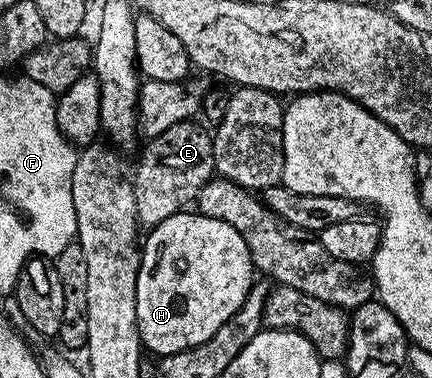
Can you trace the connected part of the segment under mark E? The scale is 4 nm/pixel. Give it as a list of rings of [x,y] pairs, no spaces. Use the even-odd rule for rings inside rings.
[[[186,122],[176,124],[163,134],[152,137],[145,148],[145,153],[141,156],[141,161],[137,164],[137,172],[132,173],[131,179],[135,190],[135,206],[137,207],[137,219],[142,225],[152,226],[163,222],[163,218],[171,218],[171,214],[188,209],[194,203],[203,190],[203,186],[208,180],[214,179],[215,165],[213,163],[213,138],[207,131],[204,132],[197,122]]]

